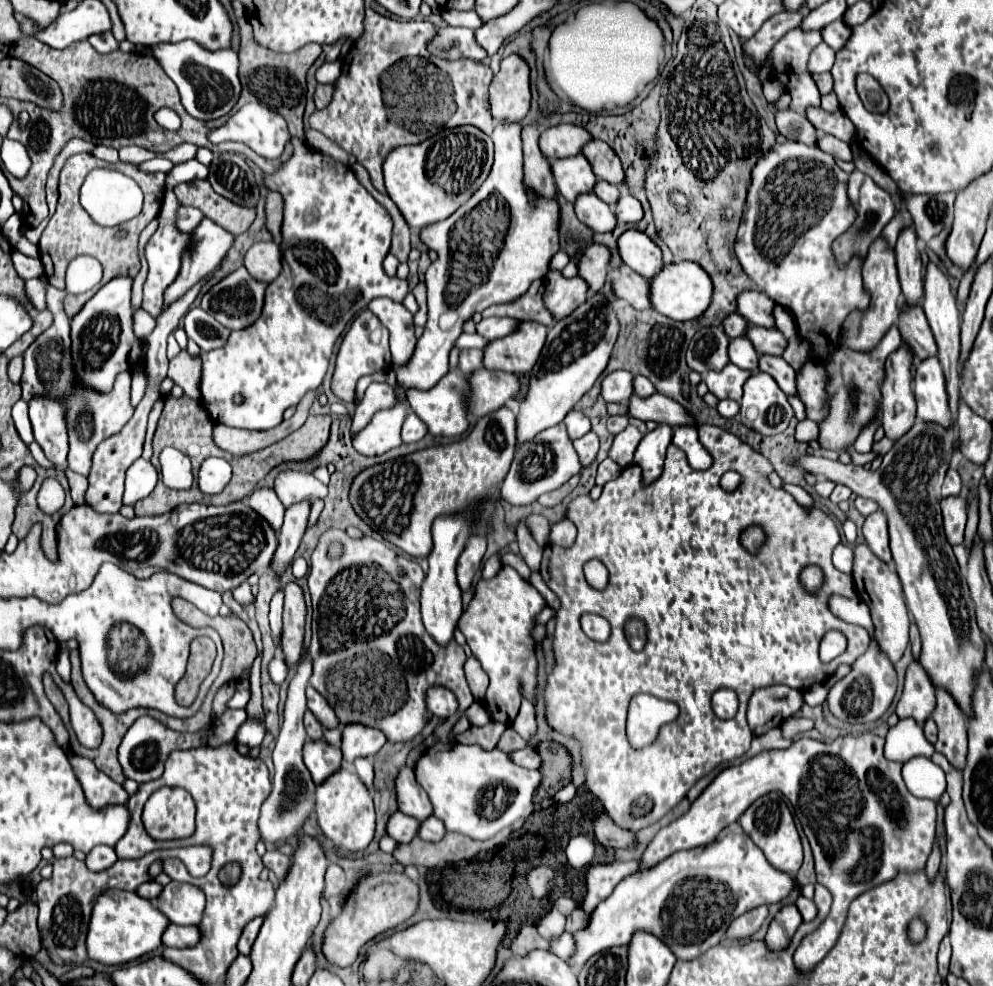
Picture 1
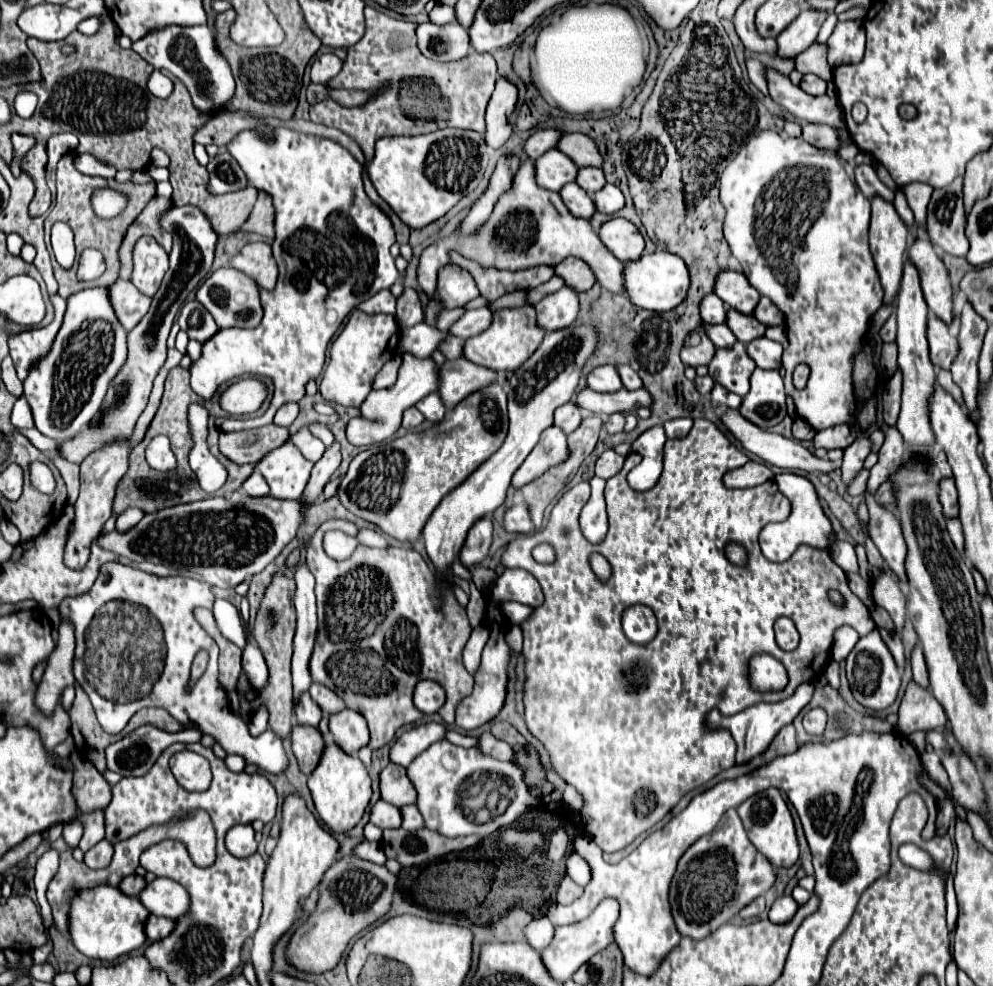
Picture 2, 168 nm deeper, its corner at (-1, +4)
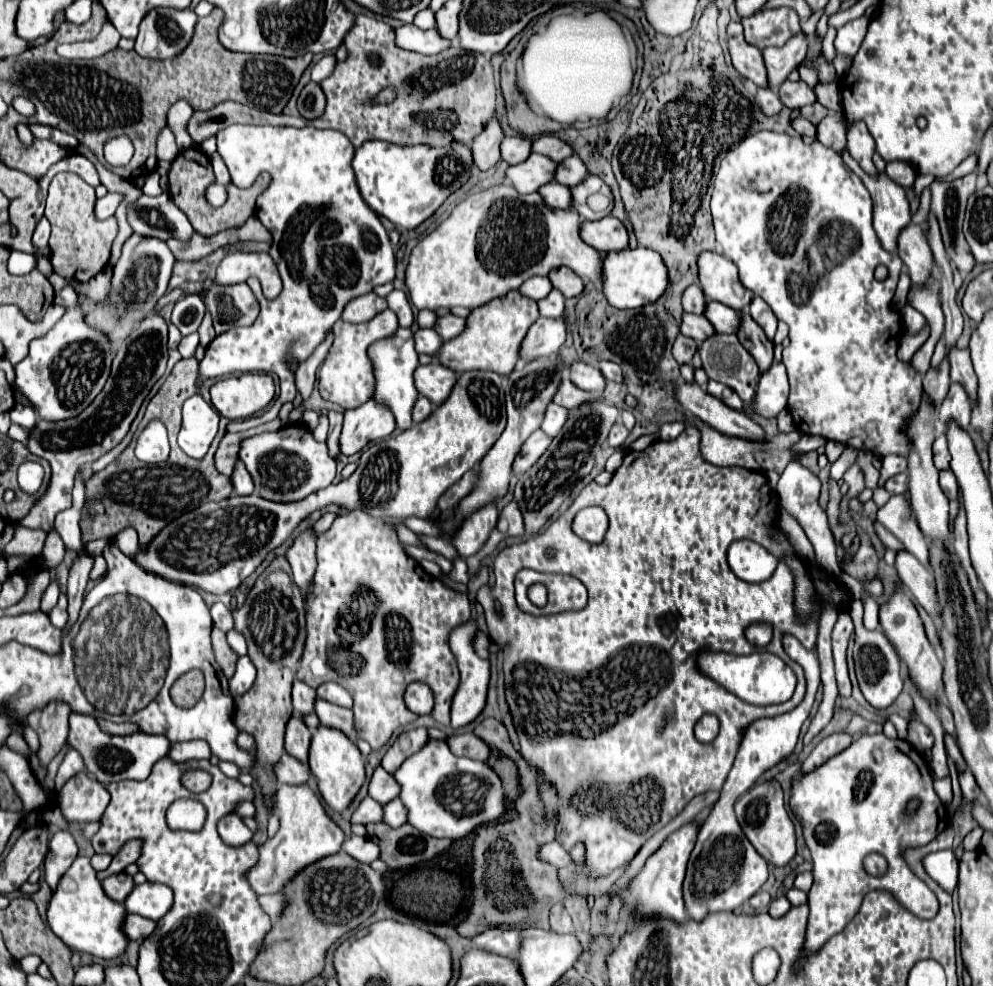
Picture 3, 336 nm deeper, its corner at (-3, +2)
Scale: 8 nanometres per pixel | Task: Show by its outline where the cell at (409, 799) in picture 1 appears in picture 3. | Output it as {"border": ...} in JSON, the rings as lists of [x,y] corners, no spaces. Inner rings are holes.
{"border":[[[377,767],[369,781],[369,797],[375,799],[377,803],[385,805],[399,795],[397,791],[399,791],[399,785],[395,783],[393,775],[389,775],[383,767]]]}

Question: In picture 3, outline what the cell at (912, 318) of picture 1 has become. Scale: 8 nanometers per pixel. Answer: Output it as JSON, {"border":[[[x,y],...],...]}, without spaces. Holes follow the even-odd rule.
{"border":[[[951,349],[949,363],[951,363],[951,381],[963,385],[971,403],[977,405],[977,375],[971,365],[969,349]]]}

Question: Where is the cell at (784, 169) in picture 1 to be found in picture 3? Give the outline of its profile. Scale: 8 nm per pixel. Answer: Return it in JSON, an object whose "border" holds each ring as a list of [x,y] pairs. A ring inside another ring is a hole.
{"border":[[[759,131],[755,135],[749,135],[745,141],[727,150],[723,154],[723,159],[719,165],[719,171],[713,181],[713,193],[711,193],[711,215],[713,215],[713,227],[715,227],[715,239],[717,239],[717,251],[731,259],[737,269],[739,269],[739,279],[741,283],[751,289],[757,297],[761,297],[777,315],[777,319],[785,321],[789,325],[789,339],[791,343],[783,349],[783,363],[789,373],[789,383],[791,383],[791,393],[789,393],[789,413],[793,417],[795,427],[805,433],[805,435],[819,435],[843,445],[849,445],[857,451],[871,451],[877,457],[887,457],[887,455],[909,455],[911,449],[911,437],[907,437],[907,429],[911,425],[913,415],[917,413],[921,405],[921,395],[923,395],[923,375],[913,369],[909,361],[897,359],[897,347],[899,339],[903,335],[901,327],[901,317],[897,309],[891,307],[893,303],[893,293],[897,289],[897,279],[901,271],[901,259],[897,253],[889,253],[881,249],[881,243],[877,241],[875,229],[873,229],[873,202],[869,191],[861,183],[861,179],[845,167],[843,159],[839,157],[837,151],[813,141],[805,143],[801,135],[787,135],[787,133],[773,133],[773,131]],[[885,265],[889,269],[889,277],[885,281],[875,279],[875,267]]]}

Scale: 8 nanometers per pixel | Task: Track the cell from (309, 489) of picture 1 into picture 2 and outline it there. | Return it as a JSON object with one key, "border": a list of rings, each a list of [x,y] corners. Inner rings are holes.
{"border":[[[293,443],[273,449],[257,463],[257,471],[269,483],[275,499],[299,499],[311,469],[313,463],[307,461]]]}

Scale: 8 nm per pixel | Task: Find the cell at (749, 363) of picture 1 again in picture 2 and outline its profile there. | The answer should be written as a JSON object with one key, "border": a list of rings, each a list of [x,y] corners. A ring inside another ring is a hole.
{"border":[[[705,325],[707,335],[715,343],[715,347],[733,347],[737,343],[735,335],[731,335],[731,329],[727,325]]]}

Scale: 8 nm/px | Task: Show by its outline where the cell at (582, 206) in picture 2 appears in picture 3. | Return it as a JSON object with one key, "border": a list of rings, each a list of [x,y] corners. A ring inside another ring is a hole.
{"border":[[[549,183],[549,185],[543,185],[541,189],[541,197],[545,199],[545,203],[553,209],[569,209],[569,203],[571,203],[571,193],[569,193],[569,187],[565,185],[559,185],[559,183]]]}

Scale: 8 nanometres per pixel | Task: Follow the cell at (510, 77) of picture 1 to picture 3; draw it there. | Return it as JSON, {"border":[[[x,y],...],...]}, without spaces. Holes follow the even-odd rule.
{"border":[[[493,119],[485,129],[483,133],[479,133],[475,139],[473,139],[473,145],[471,145],[471,153],[473,153],[473,163],[481,169],[481,171],[487,171],[491,169],[493,165],[499,163],[499,143],[503,139],[503,131],[497,123],[497,119]]]}

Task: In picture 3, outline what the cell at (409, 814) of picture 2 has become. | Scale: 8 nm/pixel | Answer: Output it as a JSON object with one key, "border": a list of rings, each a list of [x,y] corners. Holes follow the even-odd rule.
{"border":[[[399,799],[395,801],[389,801],[387,805],[383,805],[383,821],[389,825],[389,827],[399,827],[403,823],[407,823],[407,817],[405,817],[405,807]]]}

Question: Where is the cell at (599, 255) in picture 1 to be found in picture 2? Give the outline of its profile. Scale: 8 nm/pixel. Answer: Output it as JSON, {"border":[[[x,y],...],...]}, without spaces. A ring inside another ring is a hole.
{"border":[[[567,257],[555,265],[555,273],[561,275],[565,283],[575,291],[589,291],[595,285],[595,275],[591,275],[591,267],[587,267],[583,259]]]}

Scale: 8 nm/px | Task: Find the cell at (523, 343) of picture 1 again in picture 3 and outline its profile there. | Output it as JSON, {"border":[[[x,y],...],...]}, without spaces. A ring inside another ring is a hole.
{"border":[[[509,291],[481,307],[475,307],[465,319],[467,327],[457,337],[445,341],[439,353],[435,353],[435,359],[441,365],[453,369],[455,373],[481,369],[481,371],[495,371],[499,375],[509,375],[519,359],[519,345],[527,329],[537,319],[539,319],[537,303],[521,295],[519,291]]]}

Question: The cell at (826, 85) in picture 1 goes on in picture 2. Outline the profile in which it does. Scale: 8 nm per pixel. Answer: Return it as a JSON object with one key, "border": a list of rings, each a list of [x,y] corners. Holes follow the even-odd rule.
{"border":[[[805,75],[803,81],[801,81],[801,89],[807,91],[809,95],[823,95],[825,89],[827,89],[827,83],[825,79],[821,79],[819,75]]]}

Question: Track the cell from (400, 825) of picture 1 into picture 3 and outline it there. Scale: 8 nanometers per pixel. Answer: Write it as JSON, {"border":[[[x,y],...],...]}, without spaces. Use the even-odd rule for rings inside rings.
{"border":[[[365,797],[351,815],[351,823],[363,823],[363,825],[379,823],[381,819],[383,819],[383,807],[371,797]]]}

